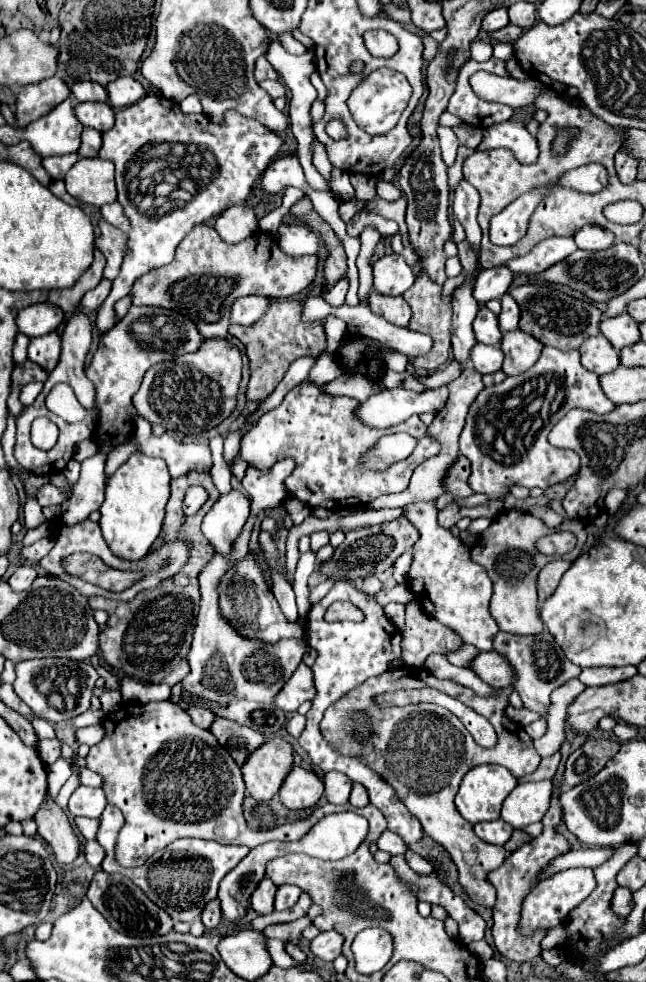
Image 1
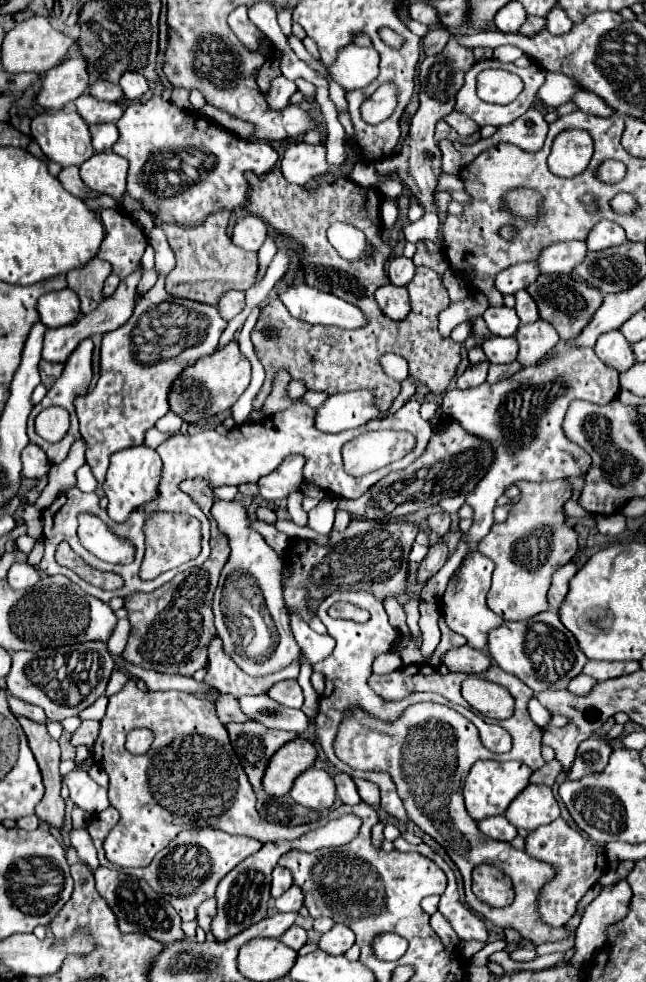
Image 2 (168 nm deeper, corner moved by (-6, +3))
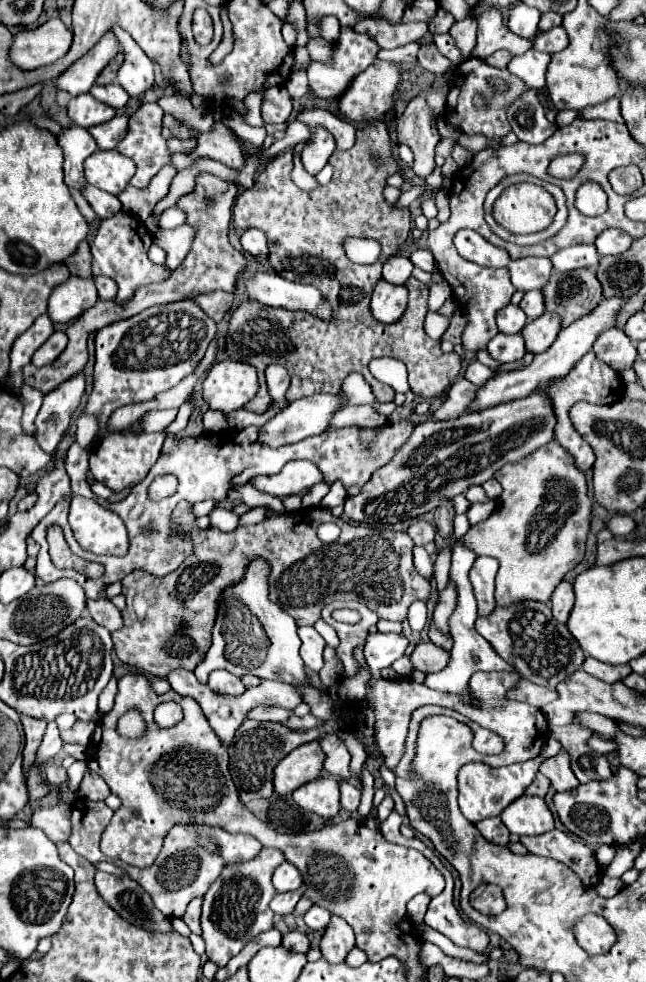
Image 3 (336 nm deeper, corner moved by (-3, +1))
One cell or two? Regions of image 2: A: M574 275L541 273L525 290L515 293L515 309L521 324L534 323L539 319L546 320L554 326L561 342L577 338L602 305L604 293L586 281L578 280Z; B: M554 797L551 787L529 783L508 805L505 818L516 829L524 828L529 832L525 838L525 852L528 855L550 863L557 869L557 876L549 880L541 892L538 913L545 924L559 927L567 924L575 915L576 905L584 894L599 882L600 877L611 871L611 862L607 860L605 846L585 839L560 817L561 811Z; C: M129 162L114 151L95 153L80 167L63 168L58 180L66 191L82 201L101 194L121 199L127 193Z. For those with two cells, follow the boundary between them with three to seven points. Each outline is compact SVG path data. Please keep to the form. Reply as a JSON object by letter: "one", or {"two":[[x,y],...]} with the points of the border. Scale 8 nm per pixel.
{"A":{"two":[[525,288],[535,302],[540,318]]},"B":{"two":[[559,817],[549,823],[536,827],[529,833]]},"C":{"two":[[79,167],[78,172],[81,179],[90,188],[101,193]]}}

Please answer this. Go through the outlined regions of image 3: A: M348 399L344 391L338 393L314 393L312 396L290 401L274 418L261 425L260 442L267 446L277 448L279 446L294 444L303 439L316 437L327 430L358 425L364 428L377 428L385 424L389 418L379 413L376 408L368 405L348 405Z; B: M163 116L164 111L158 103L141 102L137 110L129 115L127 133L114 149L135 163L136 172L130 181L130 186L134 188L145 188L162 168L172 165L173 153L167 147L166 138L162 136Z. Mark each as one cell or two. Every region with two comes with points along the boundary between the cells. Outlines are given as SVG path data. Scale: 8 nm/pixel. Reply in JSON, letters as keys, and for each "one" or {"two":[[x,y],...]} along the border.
{"A":{"two":[[348,405],[332,417],[327,426],[328,429]]},"B":"one"}

